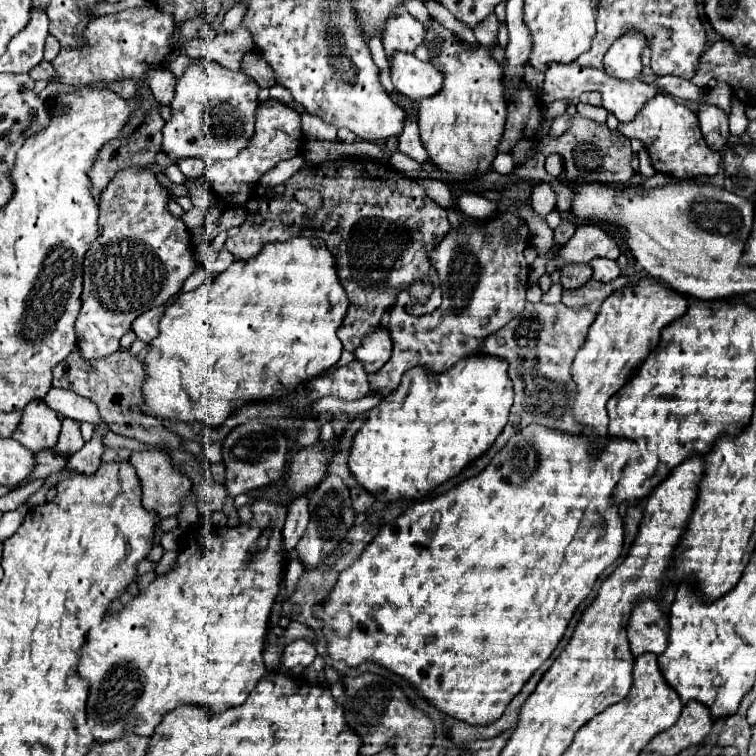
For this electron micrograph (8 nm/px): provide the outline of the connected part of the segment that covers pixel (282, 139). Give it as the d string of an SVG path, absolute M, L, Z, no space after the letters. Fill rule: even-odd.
M268 99L258 103L256 107L256 129L254 137L250 139L248 147L242 149L234 159L230 161L218 161L212 167L206 169L206 179L212 185L214 193L226 203L226 205L242 205L250 199L256 183L260 177L276 167L278 163L298 157L304 147L304 135L302 135L302 121L300 113L292 107L288 107L282 101Z

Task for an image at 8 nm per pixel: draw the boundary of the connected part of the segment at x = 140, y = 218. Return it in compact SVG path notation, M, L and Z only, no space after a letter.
M148 167L140 169L120 169L116 177L108 183L100 195L100 235L92 243L84 259L84 291L82 309L76 321L78 349L86 361L104 359L120 349L120 339L132 329L132 321L152 307L168 303L176 293L180 293L184 281L194 271L194 249L190 251L190 235L182 219L168 211L170 193L156 181Z

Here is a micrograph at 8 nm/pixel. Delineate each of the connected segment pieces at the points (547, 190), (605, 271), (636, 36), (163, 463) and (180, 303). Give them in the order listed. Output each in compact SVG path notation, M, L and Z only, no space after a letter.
M538 183L538 185L532 189L530 203L532 203L534 211L544 217L548 211L552 211L552 209L556 207L556 191L552 189L550 183Z
M596 257L596 261L590 261L588 265L592 267L592 277L596 281L612 281L620 275L620 269L618 269L616 261L612 261L612 259Z
M626 29L604 57L604 71L616 79L634 79L642 71L642 51L646 49L644 33Z
M144 449L144 451L134 451L130 457L130 463L136 467L136 473L142 481L142 505L146 509L152 509L158 513L160 519L178 515L182 511L182 501L190 495L192 483L186 475L182 475L170 461L170 457L162 451L156 449Z
M292 237L288 241L264 245L264 249L256 257L250 257L248 261L234 261L226 271L216 275L212 281L202 283L194 291L178 295L176 301L172 305L168 305L168 309L160 321L160 333L150 343L150 351L144 361L144 369L148 373L148 379L144 383L144 401L146 401L144 411L150 415L156 415L156 417L178 419L178 421L204 421L208 427L218 427L224 423L224 419L234 409L238 409L240 405L244 405L248 401L284 397L284 393L294 391L298 385L302 385L310 377L322 375L324 371L328 371L330 367L334 367L338 363L340 353L342 353L342 343L336 337L336 331L342 325L348 305L350 305L350 301L348 301L344 287L340 285L334 255L330 253L330 249L324 243L314 247L310 241L304 241L304 237Z

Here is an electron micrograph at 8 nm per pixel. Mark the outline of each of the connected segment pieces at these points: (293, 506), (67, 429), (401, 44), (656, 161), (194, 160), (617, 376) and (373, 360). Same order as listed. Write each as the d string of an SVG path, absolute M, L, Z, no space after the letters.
M300 495L288 505L288 517L286 517L286 523L282 529L286 553L294 551L306 525L308 525L308 495Z
M64 417L62 431L56 443L56 451L62 455L74 455L76 451L82 449L82 445L84 445L84 439L80 435L80 425L74 419Z
M400 5L400 9L396 9L396 13L392 13L392 17L388 17L388 21L384 25L382 41L384 41L384 49L386 49L388 57L396 49L412 53L416 49L416 45L420 45L424 41L424 25L418 19L414 19Z
M656 93L644 109L636 115L636 121L618 123L618 131L626 137L640 139L652 159L652 167L658 173L672 175L676 179L696 179L700 175L716 175L720 167L720 153L716 153L700 133L698 117L682 103L676 103L672 97L666 97L664 93Z
M190 157L190 159L178 161L176 165L180 167L180 171L182 171L186 177L200 177L200 175L204 173L204 161L198 159L198 157Z
M640 279L636 287L626 285L606 297L606 301L600 305L600 311L590 325L588 337L572 363L572 377L578 385L574 417L584 427L594 429L590 435L594 435L596 441L604 439L608 431L608 399L630 379L630 375L642 365L644 357L658 345L662 327L682 317L686 307L686 295L676 293L664 283L652 279Z
M382 325L372 329L372 333L368 333L368 337L364 337L364 341L360 343L360 349L354 351L356 359L364 363L364 369L368 373L380 371L390 359L390 353L392 353L392 337L390 331Z

